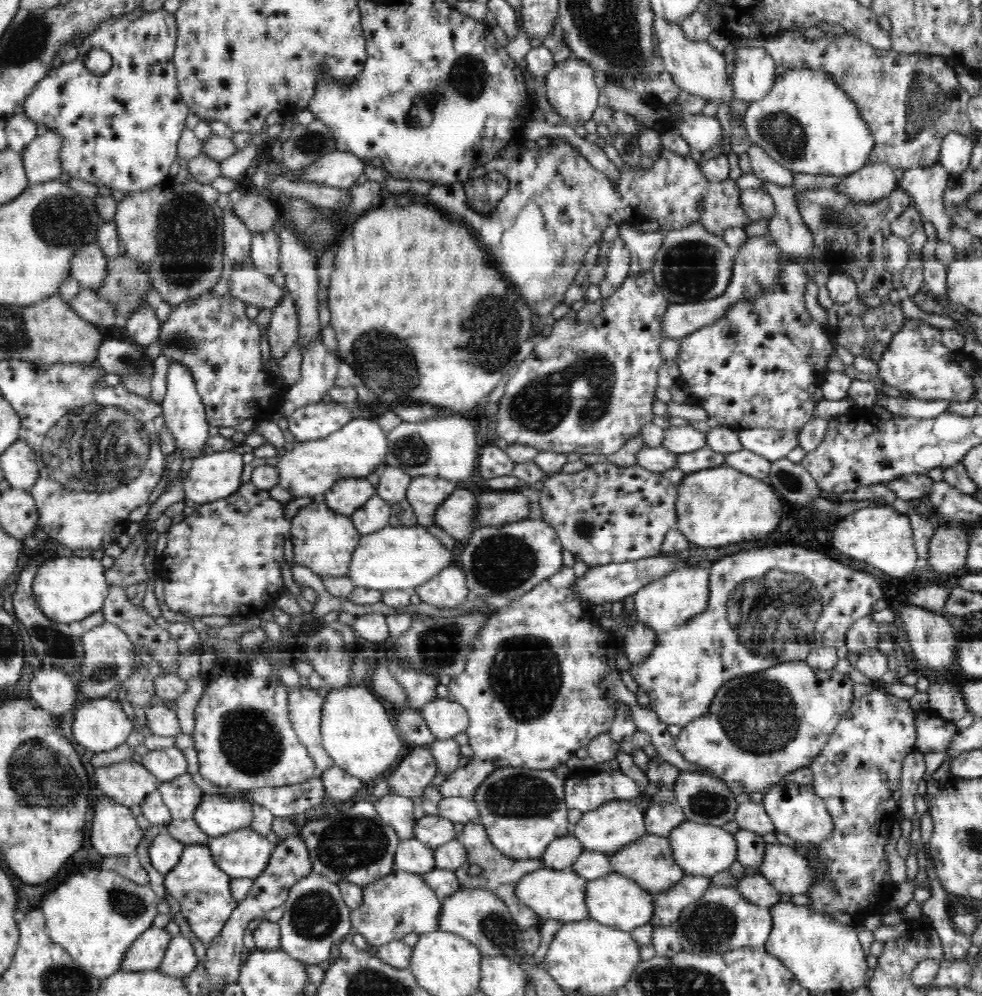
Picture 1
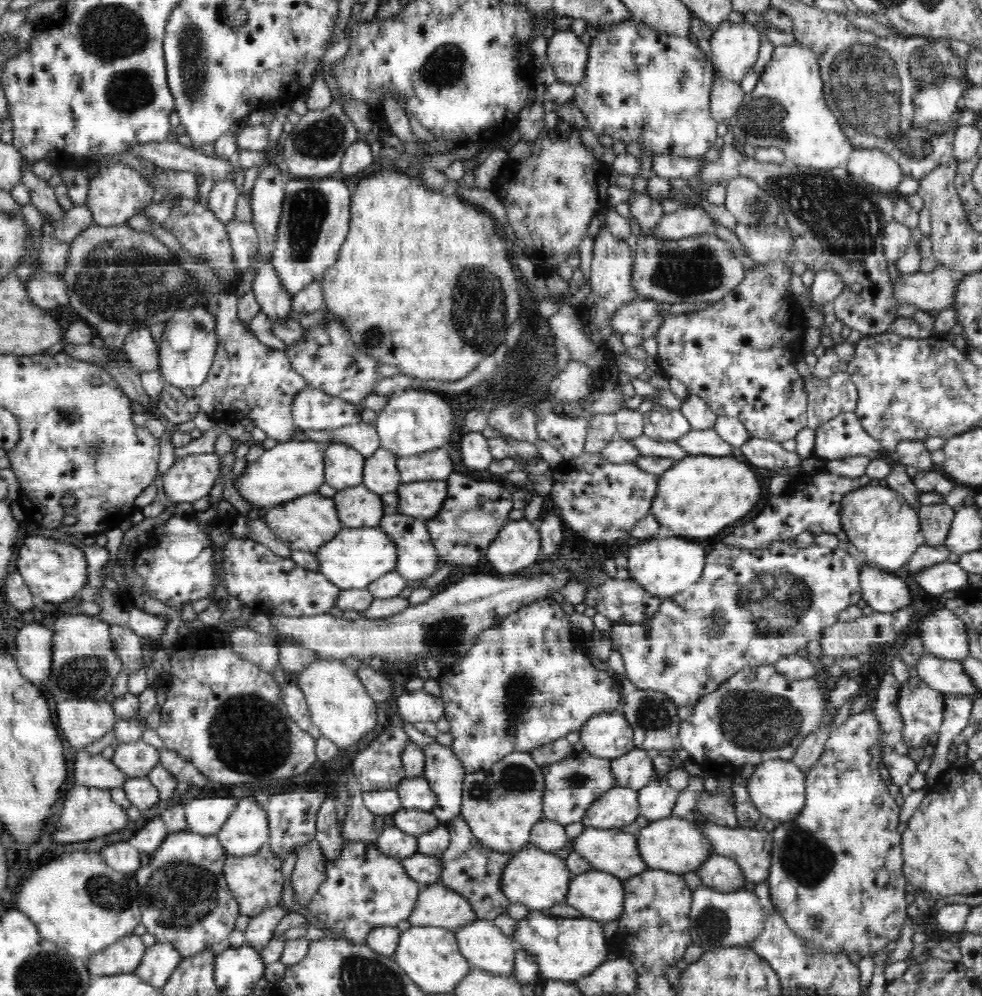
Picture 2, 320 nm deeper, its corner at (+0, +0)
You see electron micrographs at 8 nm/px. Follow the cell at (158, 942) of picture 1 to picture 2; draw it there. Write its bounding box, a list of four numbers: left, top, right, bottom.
[87,934,147,977]

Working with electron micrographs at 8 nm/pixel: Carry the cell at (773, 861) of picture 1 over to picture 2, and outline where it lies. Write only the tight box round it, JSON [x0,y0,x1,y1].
[696,821,772,884]

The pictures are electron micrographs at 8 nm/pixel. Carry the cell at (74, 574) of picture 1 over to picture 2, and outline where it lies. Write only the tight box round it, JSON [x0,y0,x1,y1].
[14,530,87,602]

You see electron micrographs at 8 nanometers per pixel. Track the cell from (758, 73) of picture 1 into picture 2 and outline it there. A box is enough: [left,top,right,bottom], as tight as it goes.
[709,19,762,83]

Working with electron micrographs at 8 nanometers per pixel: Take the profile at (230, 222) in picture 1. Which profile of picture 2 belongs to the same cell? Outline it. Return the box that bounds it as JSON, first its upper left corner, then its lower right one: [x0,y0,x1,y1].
[206,179,240,224]

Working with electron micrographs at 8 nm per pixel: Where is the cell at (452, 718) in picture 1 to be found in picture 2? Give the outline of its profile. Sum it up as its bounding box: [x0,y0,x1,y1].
[395,690,445,722]

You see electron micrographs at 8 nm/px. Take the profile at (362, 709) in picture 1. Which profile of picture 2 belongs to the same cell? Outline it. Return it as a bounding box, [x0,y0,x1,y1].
[297,658,377,750]

